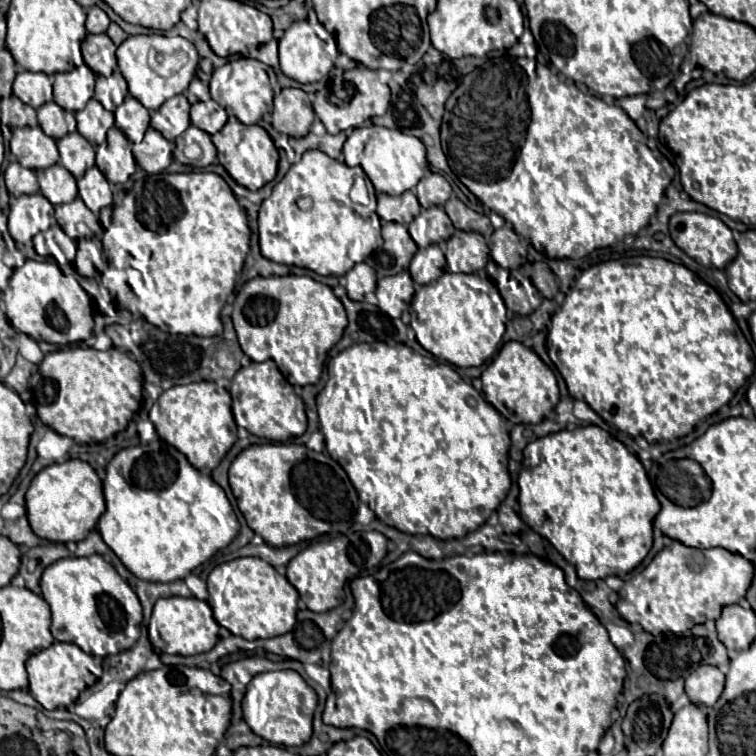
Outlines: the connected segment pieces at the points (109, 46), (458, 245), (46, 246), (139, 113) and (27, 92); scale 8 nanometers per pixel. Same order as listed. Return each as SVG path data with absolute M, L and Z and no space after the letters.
M105 33L87 35L81 45L84 63L87 63L97 75L103 77L109 77L117 65L115 51L117 51L115 43Z
M455 231L455 235L446 241L445 259L448 270L453 273L475 273L485 267L489 247L481 233Z
M58 225L35 235L33 245L40 256L54 257L60 266L73 262L77 252L77 241L67 237Z
M131 95L115 109L115 127L119 127L129 141L139 143L149 127L149 111Z
M19 71L13 81L13 93L31 107L41 107L43 103L53 101L51 95L51 77L45 73Z

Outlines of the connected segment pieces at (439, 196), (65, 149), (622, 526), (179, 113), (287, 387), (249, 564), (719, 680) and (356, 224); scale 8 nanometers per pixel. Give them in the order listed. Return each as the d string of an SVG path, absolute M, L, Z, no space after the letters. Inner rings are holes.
M427 173L417 185L417 199L425 209L433 205L445 205L449 195L451 195L451 185L439 173Z
M67 133L65 137L57 139L61 165L75 177L83 177L85 169L95 165L95 147L81 137L79 133Z
M587 425L587 427L577 427L575 431L559 431L559 433L553 433L553 435L547 435L543 439L535 439L533 443L529 443L525 449L523 449L523 469L519 473L519 507L521 507L521 519L531 527L535 529L535 533L539 533L541 537L545 537L575 569L577 569L577 575L581 579L605 579L607 575L617 575L617 577L623 577L627 573L631 573L649 553L651 545L653 545L653 519L655 515L659 513L659 501L653 493L653 487L649 483L649 477L641 465L641 461L627 451L627 447L617 441L613 435L609 435L607 431L603 431L601 427L595 427L595 425Z
M185 95L167 99L157 111L151 111L151 127L157 129L167 141L175 141L190 123L190 103Z
M271 359L263 363L251 363L249 367L239 369L231 381L229 392L235 421L249 433L271 441L287 441L305 433L307 417L303 399L295 395L291 383L279 373L277 365Z
M239 557L215 567L207 577L207 589L207 603L213 609L215 621L233 635L243 639L267 639L283 635L295 625L299 601L297 589L287 581L287 577L279 575L259 557Z
M701 665L685 679L689 699L701 707L711 707L725 689L725 675L715 665Z
M311 149L301 161L291 165L285 177L273 187L269 199L259 209L259 245L261 255L275 263L311 269L319 275L345 275L353 265L383 245L379 233L379 215L375 213L375 189L369 185L371 205L357 205L349 199L353 175L365 175L359 167L347 167L323 151ZM299 197L313 201L311 209L303 211L297 205Z

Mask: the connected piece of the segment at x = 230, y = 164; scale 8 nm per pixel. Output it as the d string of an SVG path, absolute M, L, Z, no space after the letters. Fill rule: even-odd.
M235 117L227 121L227 125L213 135L213 145L217 147L217 159L227 169L227 173L243 187L255 191L261 189L265 183L269 183L277 173L277 161L279 153L273 145L267 131L259 125L243 125Z

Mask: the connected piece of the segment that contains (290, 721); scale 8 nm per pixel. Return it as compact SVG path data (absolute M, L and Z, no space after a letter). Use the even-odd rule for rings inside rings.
M291 669L255 675L247 685L247 693L241 703L243 719L251 727L251 731L267 739L269 743L283 747L295 747L309 741L315 707L317 707L315 689L307 685L297 671Z

